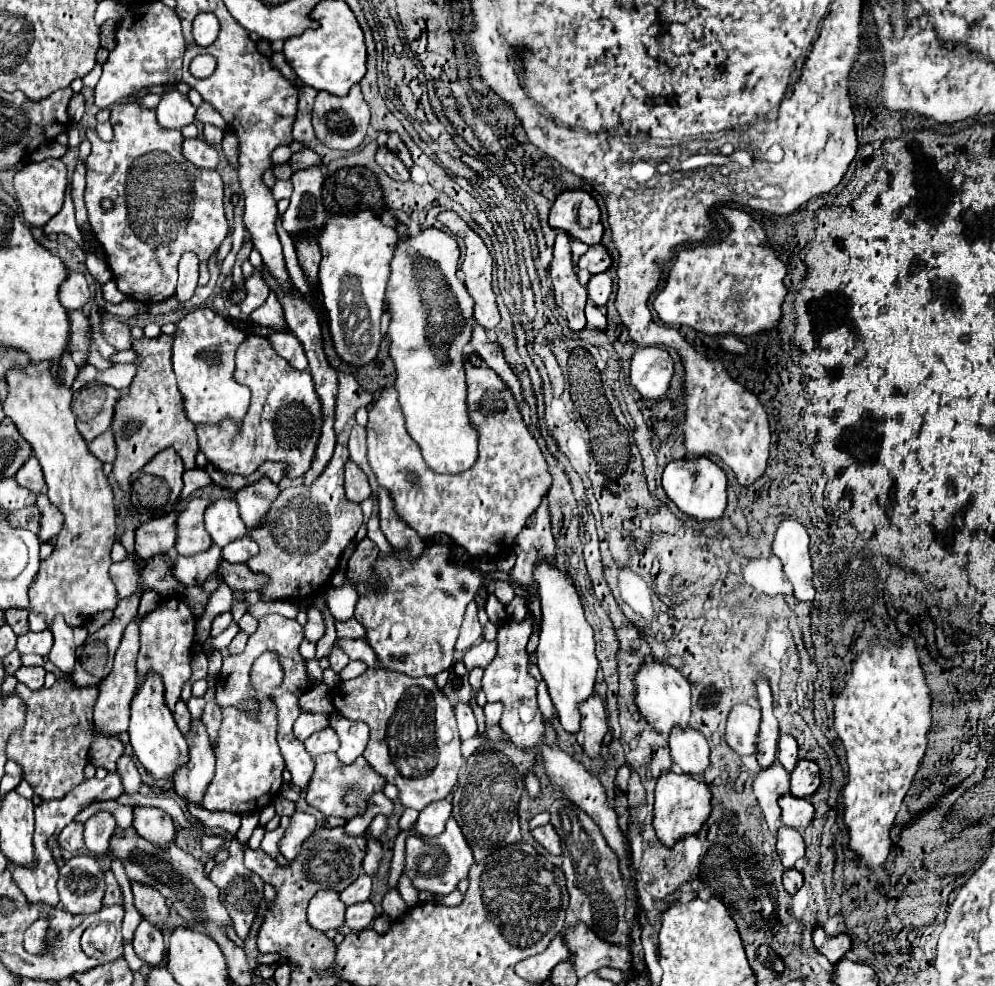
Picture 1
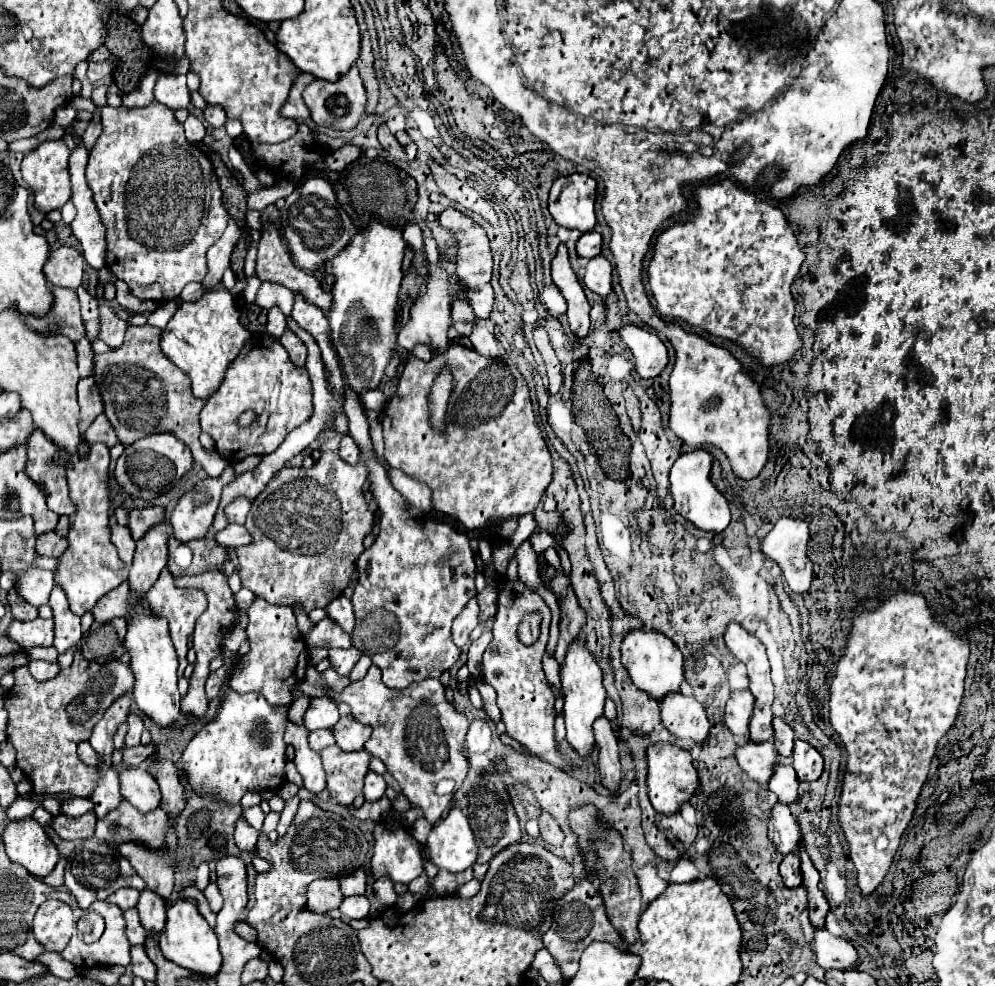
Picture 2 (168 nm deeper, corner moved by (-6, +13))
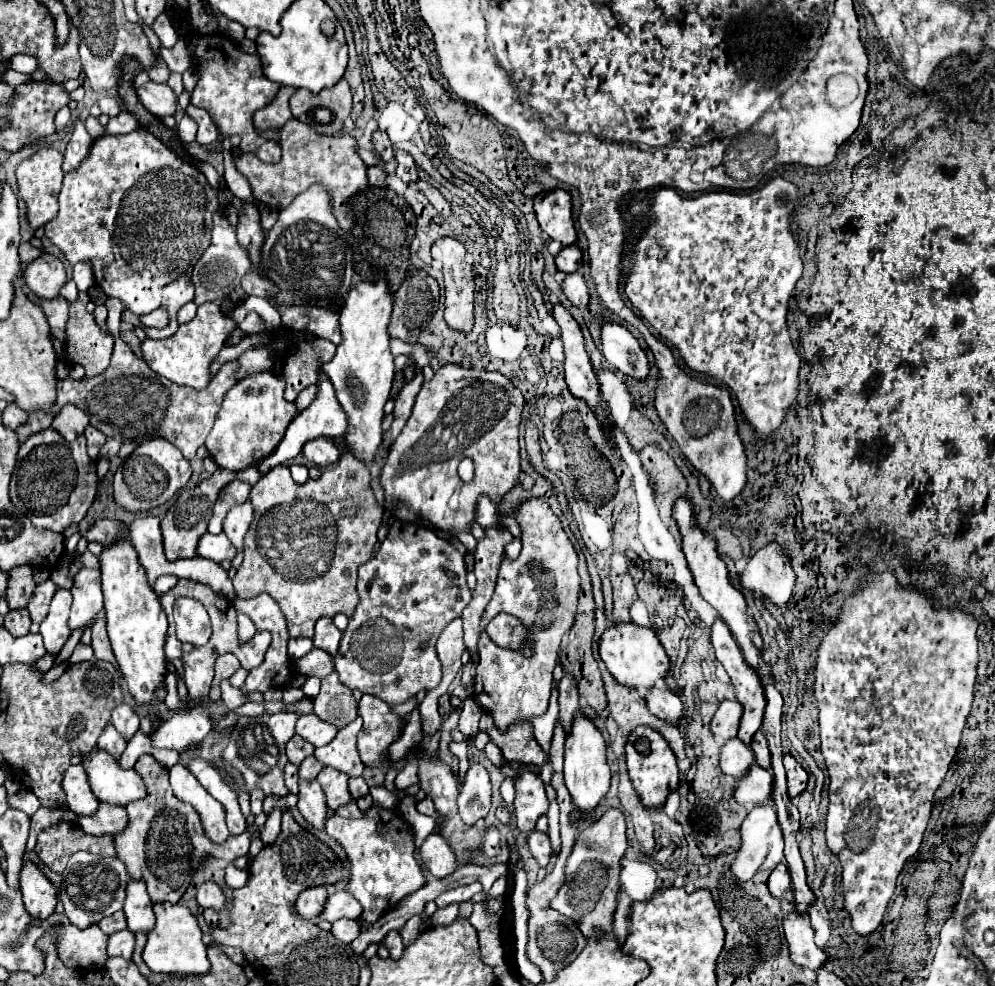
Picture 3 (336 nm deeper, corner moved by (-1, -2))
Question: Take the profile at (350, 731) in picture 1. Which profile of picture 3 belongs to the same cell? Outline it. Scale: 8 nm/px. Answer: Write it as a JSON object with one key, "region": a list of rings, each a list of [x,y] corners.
{"region":[[[356,717],[352,723],[348,723],[346,727],[342,727],[338,731],[334,741],[330,741],[328,745],[318,747],[314,751],[316,759],[322,765],[328,765],[342,773],[348,773],[350,777],[362,777],[364,763],[360,761],[360,755],[356,749],[356,735],[358,735],[360,727],[362,727],[362,719]]]}

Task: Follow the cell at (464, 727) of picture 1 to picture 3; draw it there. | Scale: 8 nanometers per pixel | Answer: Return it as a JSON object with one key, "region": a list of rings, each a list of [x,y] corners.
{"region":[[[474,763],[466,777],[458,795],[458,813],[466,825],[476,823],[486,817],[490,809],[490,777],[484,765]]]}

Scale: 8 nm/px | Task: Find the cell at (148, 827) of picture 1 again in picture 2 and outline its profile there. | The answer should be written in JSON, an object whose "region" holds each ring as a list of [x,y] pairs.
{"region":[[[123,768],[119,772],[121,796],[129,800],[141,812],[149,812],[159,806],[161,792],[155,778],[143,768]]]}

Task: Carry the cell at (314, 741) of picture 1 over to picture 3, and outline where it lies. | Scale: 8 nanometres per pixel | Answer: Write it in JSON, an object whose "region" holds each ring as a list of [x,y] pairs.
{"region":[[[310,755],[310,757],[306,757],[306,759],[302,761],[298,775],[304,777],[304,779],[316,779],[316,775],[320,773],[320,769],[322,769],[322,763],[320,763],[314,755]]]}

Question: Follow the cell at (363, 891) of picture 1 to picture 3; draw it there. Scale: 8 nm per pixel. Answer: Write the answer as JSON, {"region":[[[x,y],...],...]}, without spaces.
{"region":[[[336,891],[328,897],[324,913],[320,915],[320,919],[326,919],[326,921],[336,921],[342,917],[358,919],[360,913],[362,913],[360,903],[348,891]]]}

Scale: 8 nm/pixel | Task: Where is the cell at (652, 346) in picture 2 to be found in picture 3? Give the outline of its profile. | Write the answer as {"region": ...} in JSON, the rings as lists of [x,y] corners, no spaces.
{"region":[[[606,323],[602,327],[602,353],[612,367],[628,377],[644,381],[650,375],[650,363],[638,339],[618,323]]]}

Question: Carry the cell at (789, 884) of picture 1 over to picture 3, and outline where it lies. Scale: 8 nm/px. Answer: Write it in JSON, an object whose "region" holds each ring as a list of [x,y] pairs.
{"region":[[[780,863],[780,867],[776,867],[768,879],[768,887],[770,887],[770,893],[776,897],[776,899],[786,899],[790,897],[790,891],[792,891],[792,881],[790,881],[790,873],[786,869],[784,863]]]}

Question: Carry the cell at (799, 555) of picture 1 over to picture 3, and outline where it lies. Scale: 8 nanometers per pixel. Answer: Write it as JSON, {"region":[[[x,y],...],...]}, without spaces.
{"region":[[[768,543],[766,547],[762,547],[748,561],[740,579],[744,587],[760,591],[780,607],[784,607],[794,595],[796,573],[788,555],[778,543]]]}

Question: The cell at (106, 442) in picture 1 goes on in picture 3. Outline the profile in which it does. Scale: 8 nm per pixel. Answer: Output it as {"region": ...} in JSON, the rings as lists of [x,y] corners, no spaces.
{"region":[[[86,427],[84,437],[88,441],[88,457],[92,457],[96,461],[100,447],[106,443],[106,435],[100,433],[100,431],[96,431],[96,427]]]}

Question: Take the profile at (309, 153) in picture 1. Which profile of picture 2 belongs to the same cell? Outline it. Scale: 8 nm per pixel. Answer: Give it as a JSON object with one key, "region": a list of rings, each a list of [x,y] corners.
{"region":[[[347,144],[339,150],[333,150],[327,154],[325,158],[325,164],[329,170],[343,170],[349,162],[357,160],[361,156],[361,148],[359,146],[353,146],[353,144]]]}

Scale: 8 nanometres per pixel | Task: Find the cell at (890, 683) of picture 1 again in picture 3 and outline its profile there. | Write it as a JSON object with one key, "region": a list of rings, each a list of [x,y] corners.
{"region":[[[880,573],[880,575],[870,575],[866,581],[862,581],[860,591],[856,591],[852,597],[846,599],[836,625],[824,635],[818,647],[814,695],[820,707],[820,715],[818,715],[820,739],[822,739],[820,747],[830,773],[830,807],[826,815],[826,843],[842,863],[842,887],[844,887],[842,893],[846,897],[844,907],[852,917],[854,931],[860,935],[868,935],[880,925],[886,905],[894,893],[896,877],[904,867],[904,861],[916,855],[922,843],[922,835],[930,819],[934,791],[944,779],[948,765],[960,745],[960,733],[966,725],[966,717],[972,707],[972,693],[976,683],[976,663],[978,663],[976,629],[978,629],[978,621],[974,621],[972,615],[962,611],[936,611],[932,609],[932,603],[922,593],[918,593],[916,589],[902,589],[898,583],[894,583],[892,575],[886,577],[886,573]]]}

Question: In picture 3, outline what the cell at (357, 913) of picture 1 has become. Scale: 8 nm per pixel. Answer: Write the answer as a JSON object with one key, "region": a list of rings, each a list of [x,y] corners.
{"region":[[[338,919],[332,923],[332,935],[344,943],[352,943],[360,935],[360,925],[356,919]]]}

